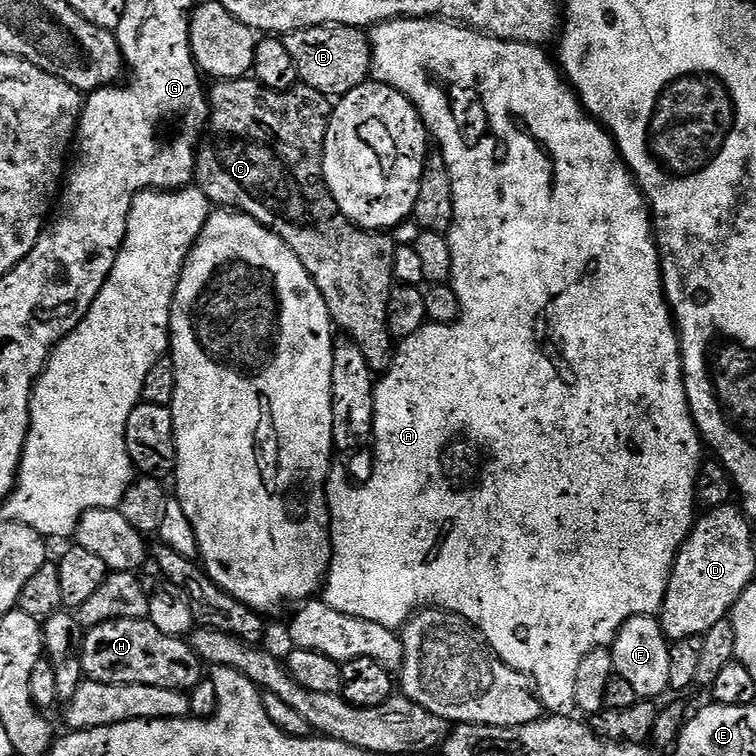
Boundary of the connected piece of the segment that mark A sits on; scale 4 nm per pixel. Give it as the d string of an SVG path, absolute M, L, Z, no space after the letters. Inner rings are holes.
M401 18L401 19L398 19L398 20L386 20L386 21L384 21L384 23L382 23L382 24L377 24L377 25L375 25L375 27L373 27L373 28L372 28L372 29L371 29L371 32L370 32L370 39L371 39L371 41L372 41L372 76L373 76L373 77L374 77L374 80L375 80L375 83L377 83L377 84L385 84L385 85L386 85L386 86L390 86L390 87L391 87L391 88L393 88L393 89L394 89L394 90L398 90L398 91L399 91L399 92L400 92L400 93L401 93L401 94L403 94L403 95L404 95L404 97L405 97L405 98L407 98L407 100L408 100L408 101L409 101L409 102L410 102L410 103L411 103L411 104L412 104L412 105L413 105L413 106L415 106L415 107L416 107L416 109L417 109L417 110L418 110L418 114L419 114L419 115L420 115L420 117L422 117L422 119L424 119L424 126L425 126L425 128L427 128L427 129L428 129L428 131L429 131L429 133L430 133L430 136L431 136L431 139L432 139L432 140L433 140L433 141L435 141L435 143L436 143L436 140L437 140L437 142L438 142L438 143L440 143L440 148L438 148L438 154L439 154L439 156L441 156L441 157L442 157L442 159L443 159L443 160L444 160L444 164L445 164L445 165L446 165L446 167L447 167L447 168L448 168L448 173L449 173L449 174L450 174L450 182L451 182L451 183L452 183L452 197L453 197L453 198L454 198L454 218L453 218L453 219L452 219L452 227L451 227L451 228L449 228L449 229L448 229L448 231L447 231L447 233L446 233L446 235L447 235L447 238L448 238L448 245L449 245L449 246L450 246L450 258L451 258L451 259L452 259L452 279L451 279L451 281L450 281L450 283L451 283L451 286L452 286L452 289L453 289L453 290L454 290L454 294L458 294L458 302L459 302L459 303L460 303L460 319L459 319L459 320L455 320L455 322L453 322L453 324L434 324L434 323L431 323L431 322L425 322L425 324L424 324L424 325L422 325L422 326L421 326L421 327L420 327L420 328L419 328L419 329L418 329L418 330L417 330L417 332L415 332L415 333L414 333L414 334L410 334L410 335L409 335L409 336L408 336L408 337L407 337L407 338L405 338L405 339L404 339L404 340L402 340L402 341L399 341L399 343L397 343L397 344L396 344L396 345L395 345L395 348L394 348L394 351L393 351L393 354L392 354L392 359L391 359L391 361L390 361L390 363L389 363L389 365L388 365L388 367L387 367L387 369L386 369L386 371L385 371L385 372L384 372L384 373L383 373L383 376L382 376L382 378L380 378L380 379L384 379L384 380L380 380L380 379L377 379L377 380L376 380L376 381L375 381L375 384L374 384L374 387L373 387L373 390L372 390L372 393L373 393L373 394L374 394L374 422L373 422L373 423L372 423L372 434L371 434L371 439L372 439L372 440L373 440L373 441L374 441L374 444L375 444L375 440L376 440L376 461L374 461L374 462L373 462L373 464L372 464L372 473L370 473L370 474L369 474L369 476L368 476L368 481L366 481L366 482L365 482L365 484L364 484L364 485L362 485L362 486L361 486L361 488L355 488L355 486L354 486L354 485L352 485L352 484L351 484L351 482L350 482L350 481L348 481L348 476L347 476L347 474L346 474L346 473L344 473L344 472L343 472L343 470L342 470L342 469L340 469L340 468L339 468L339 466L336 466L336 467L333 467L333 468L332 468L332 469L331 469L331 471L329 471L329 473L328 473L328 483L327 483L327 485L326 485L326 499L327 499L327 501L328 501L328 519L329 519L329 521L330 521L330 535L331 535L331 538L332 538L332 561L330 561L330 562L329 562L329 563L328 563L328 575L327 575L327 576L325 576L325 578L324 578L324 582L323 582L323 585L322 585L322 599L323 599L323 601L324 601L324 603L325 603L325 604L329 604L329 606L331 606L331 608L333 608L333 609L334 609L334 610L338 610L338 611L339 611L339 612L341 612L341 613L342 613L342 614L346 614L346 615L347 615L347 616L353 616L353 617L354 617L354 618L362 618L362 619L363 619L363 620L365 620L365 621L366 621L366 622L378 622L378 626L386 626L386 627L387 627L387 628L390 628L390 629L393 629L393 630L400 630L400 629L403 629L403 627L404 627L404 625L405 625L405 624L407 624L407 623L408 623L408 621L409 621L409 620L411 620L411 619L412 619L412 617L413 617L413 616L415 616L415 615L416 615L416 613L417 613L417 612L419 612L419 611L421 611L421 610L423 610L423 609L425 609L425 608L440 608L440 609L441 609L441 610L442 610L442 611L444 611L444 612L453 612L453 613L454 613L454 614L458 614L458 615L459 615L459 616L461 616L461 617L462 617L462 618L466 618L466 619L467 619L467 620L469 620L469 622L471 622L471 624L472 624L472 625L473 625L473 626L474 626L474 627L475 627L475 628L476 628L476 629L477 629L477 630L478 630L478 631L480 631L480 632L481 632L481 633L482 633L482 634L483 634L483 635L484 635L484 641L485 641L485 642L487 642L487 644L488 644L488 647L489 647L489 648L491 648L491 649L492 649L492 651L493 651L493 652L495 652L495 653L496 653L496 657L497 657L497 658L499 658L499 660L500 660L500 661L501 661L501 662L503 662L503 663L504 663L504 664L509 664L509 666L511 666L511 667L512 667L512 668L513 668L513 670L514 670L514 671L516 671L516 672L523 672L523 673L524 673L524 675L525 675L525 676L527 676L527 677L528 677L528 679L529 679L529 680L531 680L531 681L532 681L532 683L533 683L533 685L534 685L534 687L535 687L535 689L536 689L536 691L537 691L537 693L538 693L538 695L539 695L539 697L540 697L540 702L541 702L541 705L543 705L543 707L544 707L544 708L545 708L545 709L547 709L547 711L548 711L548 712L549 712L549 713L551 713L551 715L553 715L553 716L572 716L572 715L573 715L573 713L575 713L575 712L576 712L576 711L577 711L577 706L576 706L576 703L575 703L575 702L574 702L574 674L578 674L578 662L582 662L582 658L586 658L586 654L590 654L590 650L591 650L591 649L592 649L592 648L607 648L607 647L609 647L609 645L611 645L611 643L612 643L612 641L613 641L613 640L615 640L615 638L616 638L616 633L617 633L617 632L619 632L619 631L620 631L620 627L622 627L622 626L623 626L623 624L624 624L624 623L625 623L625 622L626 622L626 621L627 621L627 620L629 620L629 619L630 619L630 618L634 618L634 617L635 617L635 616L656 616L656 615L657 615L657 613L659 613L659 611L660 611L660 609L661 609L661 608L663 608L663 607L664 607L664 595L665 595L665 594L666 594L666 590L667 590L667 589L668 589L668 580L669 580L669 578L671 578L671 577L672 577L672 567L673 567L673 566L674 566L674 562L675 562L675 561L676 561L676 555L678 555L678 553L679 553L679 552L680 552L680 547L681 547L681 546L682 546L682 545L684 545L684 539L686 539L686 537L687 537L687 536L688 536L688 533L689 533L689 532L691 532L691 530L692 530L692 526L693 526L693 523L694 523L694 521L695 521L695 520L696 520L696 519L697 519L697 516L698 516L698 505L697 505L697 502L696 502L696 476L697 476L697 474L699 474L699 472L700 472L700 466L701 466L701 463L702 463L702 461L703 461L703 460L704 460L704 459L705 459L705 456L706 456L706 448L705 448L705 445L704 445L704 444L703 444L703 443L702 443L702 441L701 441L701 438L700 438L700 431L698 431L698 430L697 430L697 429L696 429L696 423L695 423L695 422L694 422L694 418L693 418L693 417L692 417L692 411L691 411L691 410L690 410L690 406L689 406L689 405L688 405L688 395L687 395L687 394L686 394L686 386L685 386L685 385L684 385L684 369L683 369L683 367L680 367L680 366L678 366L678 328L677 328L677 325L676 325L676 324L675 324L675 323L674 323L674 316L673 316L673 313L672 313L672 312L671 312L671 311L670 311L670 309L669 309L669 306L668 306L668 302L667 302L667 300L665 300L665 298L664 298L664 278L663 278L663 275L662 275L662 257L661 257L661 254L660 254L660 249L659 249L659 248L657 248L657 247L656 247L656 237L655 237L655 235L654 235L654 225L653 225L653 223L652 223L652 218L651 218L651 215L650 215L650 209L649 209L649 207L648 207L648 205L647 205L647 203L646 203L646 200L645 200L645 197L644 197L644 196L643 196L643 195L642 195L642 193L641 193L641 191L640 191L640 185L639 185L639 184L637 184L637 183L636 183L636 181L635 181L635 179L634 179L634 177L633 177L633 175L632 175L632 172L631 172L631 170L629 170L629 169L628 169L628 166L627 166L627 164L625 164L625 163L624 163L624 161L623 161L623 160L621 160L621 158L620 158L620 154L619 154L619 151L618 151L618 149L617 149L617 146L616 146L616 142L615 142L615 140L613 140L613 139L612 139L612 133L611 133L611 132L609 132L609 131L608 131L608 129L607 129L607 128L605 128L605 127L604 127L604 125L603 125L603 124L601 124L601 123L600 123L600 121L599 121L599 120L597 120L597 119L595 119L595 118L593 118L593 117L591 117L591 116L589 116L589 115L588 115L588 113L587 113L587 112L585 112L585 110L584 110L584 105L583 105L583 104L581 104L581 103L580 103L580 98L579 98L579 96L577 96L577 95L576 95L576 93L575 93L575 91L573 91L573 89L572 89L572 88L571 88L571 87L570 87L570 85L569 85L569 83L568 83L568 81L567 81L567 80L565 80L565 79L564 79L564 77L563 77L563 75L562 75L562 72L561 72L561 69L560 69L560 68L559 68L559 67L557 67L557 65L556 65L556 64L555 64L555 63L553 63L553 61L552 61L552 64L553 64L553 65L552 65L552 64L551 64L551 62L550 62L550 61L548 61L548 56L547 56L547 54L546 54L546 53L544 53L544 51L545 51L545 49L544 49L544 48L543 48L543 47L540 47L540 46L537 46L537 45L534 45L534 44L515 44L515 43L514 43L514 42L510 42L510 41L509 41L509 40L496 40L496 39L494 39L494 38L493 38L493 37L492 37L492 36L485 36L485 35L484 35L484 33L483 33L483 32L477 32L477 31L476 31L476 29L475 29L475 28L469 28L469 27L467 27L467 26L461 26L461 25L459 25L459 24L454 24L454 23L451 23L451 22L449 22L449 21L447 21L447 20L442 20L442 19L439 19L439 18Z

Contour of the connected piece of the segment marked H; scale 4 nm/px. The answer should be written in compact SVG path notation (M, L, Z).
M115 620L102 626L94 626L84 633L80 645L80 661L87 679L103 684L137 684L138 686L162 686L162 690L178 690L189 693L200 680L205 679L206 668L199 656L192 651L187 639L162 634L158 626L147 620Z

